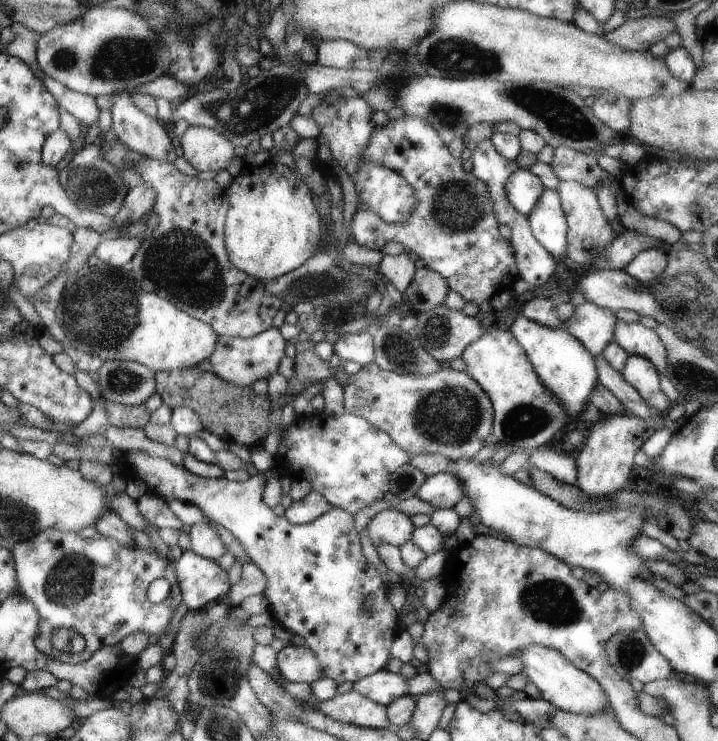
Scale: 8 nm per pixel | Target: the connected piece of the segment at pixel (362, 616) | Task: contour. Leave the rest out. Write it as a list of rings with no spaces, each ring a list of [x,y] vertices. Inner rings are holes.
[[[124,452],[128,456],[129,476],[145,482],[148,492],[160,496],[162,500],[178,499],[198,507],[216,525],[223,526],[239,540],[248,553],[248,558],[266,576],[266,590],[263,596],[268,600],[269,613],[277,626],[282,626],[293,634],[304,638],[304,645],[314,651],[323,666],[324,678],[336,684],[356,682],[370,674],[382,671],[390,658],[390,646],[396,638],[396,610],[386,598],[386,586],[378,570],[366,560],[360,538],[354,528],[354,516],[346,510],[331,508],[310,524],[290,522],[286,516],[276,516],[274,510],[263,500],[266,478],[263,473],[252,470],[252,475],[244,482],[234,482],[225,477],[202,478],[184,468],[182,463],[174,463],[168,458],[159,458],[148,452]]]

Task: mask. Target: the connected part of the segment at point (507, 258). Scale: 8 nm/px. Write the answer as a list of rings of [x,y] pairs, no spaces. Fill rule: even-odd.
[[[404,116],[398,120],[389,120],[388,124],[376,129],[372,144],[364,152],[368,162],[376,162],[380,166],[388,166],[398,171],[415,190],[416,207],[404,222],[386,223],[383,220],[373,219],[370,208],[366,208],[360,200],[356,202],[357,211],[352,216],[352,232],[354,241],[368,250],[382,250],[386,244],[398,242],[406,250],[414,252],[419,258],[419,264],[440,274],[446,280],[449,290],[458,292],[467,302],[472,302],[481,312],[491,312],[490,300],[494,294],[503,291],[512,291],[519,280],[518,258],[515,255],[515,246],[512,242],[502,240],[498,226],[500,220],[496,215],[495,200],[486,182],[476,178],[464,170],[464,162],[454,158],[443,142],[439,132],[435,130],[427,119],[416,116]]]

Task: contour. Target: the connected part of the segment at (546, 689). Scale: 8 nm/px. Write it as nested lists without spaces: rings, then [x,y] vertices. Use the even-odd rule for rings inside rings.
[[[536,644],[526,646],[516,656],[522,658],[523,672],[540,691],[542,699],[550,702],[555,708],[573,714],[597,714],[602,710],[610,710],[611,702],[598,680],[592,678],[586,671],[579,670],[566,655],[563,655],[562,651]]]

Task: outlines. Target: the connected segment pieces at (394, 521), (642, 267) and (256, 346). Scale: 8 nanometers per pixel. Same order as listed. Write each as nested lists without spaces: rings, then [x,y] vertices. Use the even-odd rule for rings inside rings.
[[[390,508],[378,512],[368,522],[367,532],[374,546],[390,544],[399,548],[407,541],[411,541],[415,528],[410,521],[410,515]]]
[[[645,249],[641,251],[624,270],[626,270],[632,278],[638,279],[639,282],[655,281],[664,273],[668,264],[668,258],[668,254],[664,251]]]
[[[272,327],[263,334],[258,334],[253,338],[227,338],[219,336],[219,343],[215,353],[209,359],[212,365],[212,373],[220,376],[222,380],[251,388],[256,380],[269,380],[278,373],[280,362],[283,361],[286,352],[286,340],[282,336],[279,328]]]

